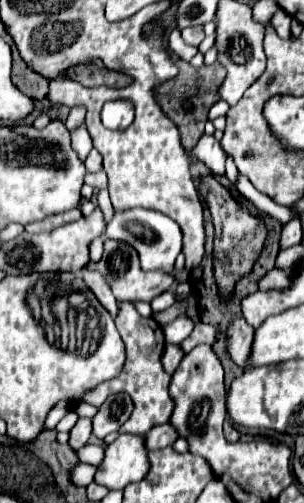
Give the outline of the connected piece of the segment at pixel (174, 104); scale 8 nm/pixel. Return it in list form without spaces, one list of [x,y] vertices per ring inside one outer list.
[[[212,64],[212,66],[202,66],[202,68],[190,68],[190,72],[180,72],[176,78],[160,84],[158,102],[160,102],[162,110],[166,112],[166,116],[170,120],[174,120],[176,126],[180,128],[182,146],[186,150],[194,148],[194,144],[204,134],[208,110],[212,108],[212,104],[216,104],[220,100],[218,88],[222,86],[224,78],[226,78],[226,70],[222,68],[222,64]]]

